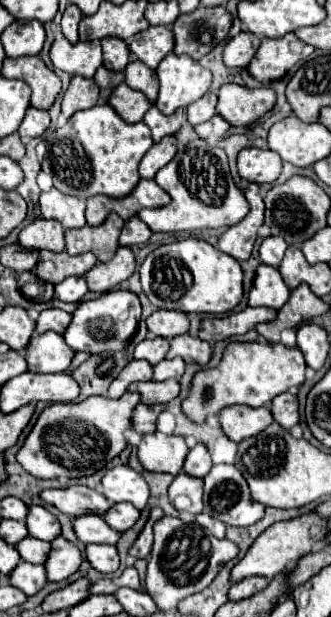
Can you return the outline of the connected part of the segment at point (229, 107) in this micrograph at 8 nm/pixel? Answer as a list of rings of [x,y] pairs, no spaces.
[[[222,85],[218,91],[216,113],[230,125],[252,125],[276,103],[276,93],[270,87],[248,89],[242,85]]]

